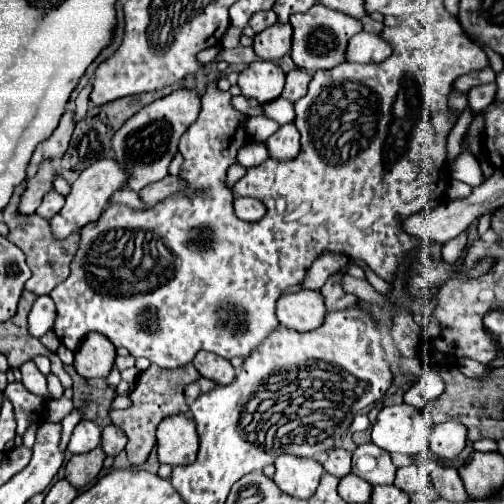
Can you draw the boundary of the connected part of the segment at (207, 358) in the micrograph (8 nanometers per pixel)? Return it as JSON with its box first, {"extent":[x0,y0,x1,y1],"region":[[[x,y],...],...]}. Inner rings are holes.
{"extent":[192,352,234,384],"region":[[[198,352],[192,360],[200,376],[214,380],[216,384],[230,384],[234,380],[234,368],[228,360],[212,354],[212,352]]]}

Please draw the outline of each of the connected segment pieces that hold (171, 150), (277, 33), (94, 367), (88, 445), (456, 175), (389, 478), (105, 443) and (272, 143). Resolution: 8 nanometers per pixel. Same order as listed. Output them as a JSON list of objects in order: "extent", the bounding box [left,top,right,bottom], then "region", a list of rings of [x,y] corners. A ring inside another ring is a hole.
[{"extent":[112,88,200,192],"region":[[[182,88],[144,106],[114,134],[112,140],[112,150],[116,154],[114,158],[128,172],[132,172],[132,180],[128,182],[130,190],[140,192],[144,186],[168,176],[168,164],[178,150],[178,140],[188,130],[188,126],[196,122],[198,114],[200,114],[200,94]]]},{"extent":[254,22,292,60],"region":[[[278,22],[276,26],[270,26],[268,30],[260,32],[254,38],[254,52],[262,60],[278,60],[290,52],[290,44],[292,44],[292,26]]]},{"extent":[74,332,116,378],"region":[[[90,332],[74,352],[74,368],[82,378],[106,378],[116,360],[116,346],[98,332]]]},{"extent":[68,420,100,454],"region":[[[82,420],[70,436],[68,452],[70,454],[84,454],[84,452],[94,450],[98,444],[100,444],[100,428],[90,420]]]},{"extent":[450,152,484,188],"region":[[[462,152],[462,154],[452,162],[450,172],[452,172],[452,178],[454,178],[454,180],[462,180],[462,182],[466,182],[466,184],[472,186],[472,188],[484,182],[480,164],[478,164],[478,160],[476,160],[470,152]]]},{"extent":[352,442,396,486],"region":[[[368,442],[356,448],[352,456],[352,472],[372,486],[376,484],[392,484],[396,476],[396,466],[388,452],[380,450],[376,444]]]},{"extent":[102,424,126,456],"region":[[[110,424],[102,430],[102,448],[106,456],[118,456],[120,450],[124,450],[124,446],[126,446],[126,434],[118,426]]]},{"extent":[266,124,300,162],"region":[[[284,124],[276,134],[266,140],[268,156],[278,162],[294,160],[300,152],[300,134],[294,124]]]}]

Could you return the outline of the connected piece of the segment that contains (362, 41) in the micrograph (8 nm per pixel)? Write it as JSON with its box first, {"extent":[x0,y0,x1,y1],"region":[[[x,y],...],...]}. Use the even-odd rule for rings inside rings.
{"extent":[348,32,392,62],"region":[[[360,32],[350,38],[348,62],[380,62],[392,54],[392,46],[380,36],[370,32]]]}

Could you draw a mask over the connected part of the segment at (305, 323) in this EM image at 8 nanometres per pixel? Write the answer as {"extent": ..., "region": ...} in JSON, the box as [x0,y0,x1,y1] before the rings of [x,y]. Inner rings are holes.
{"extent":[276,290,326,332],"region":[[[298,290],[280,296],[276,304],[276,314],[280,324],[298,332],[316,330],[326,316],[324,300],[316,290]]]}

